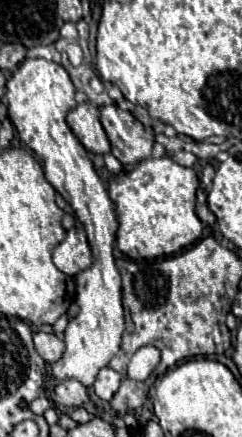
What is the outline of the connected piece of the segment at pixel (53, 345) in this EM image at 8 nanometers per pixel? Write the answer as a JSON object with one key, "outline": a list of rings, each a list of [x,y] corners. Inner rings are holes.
{"outline":[[[42,331],[34,333],[34,345],[46,363],[58,361],[58,357],[62,357],[64,353],[64,341],[60,341],[56,335],[48,335]]]}

